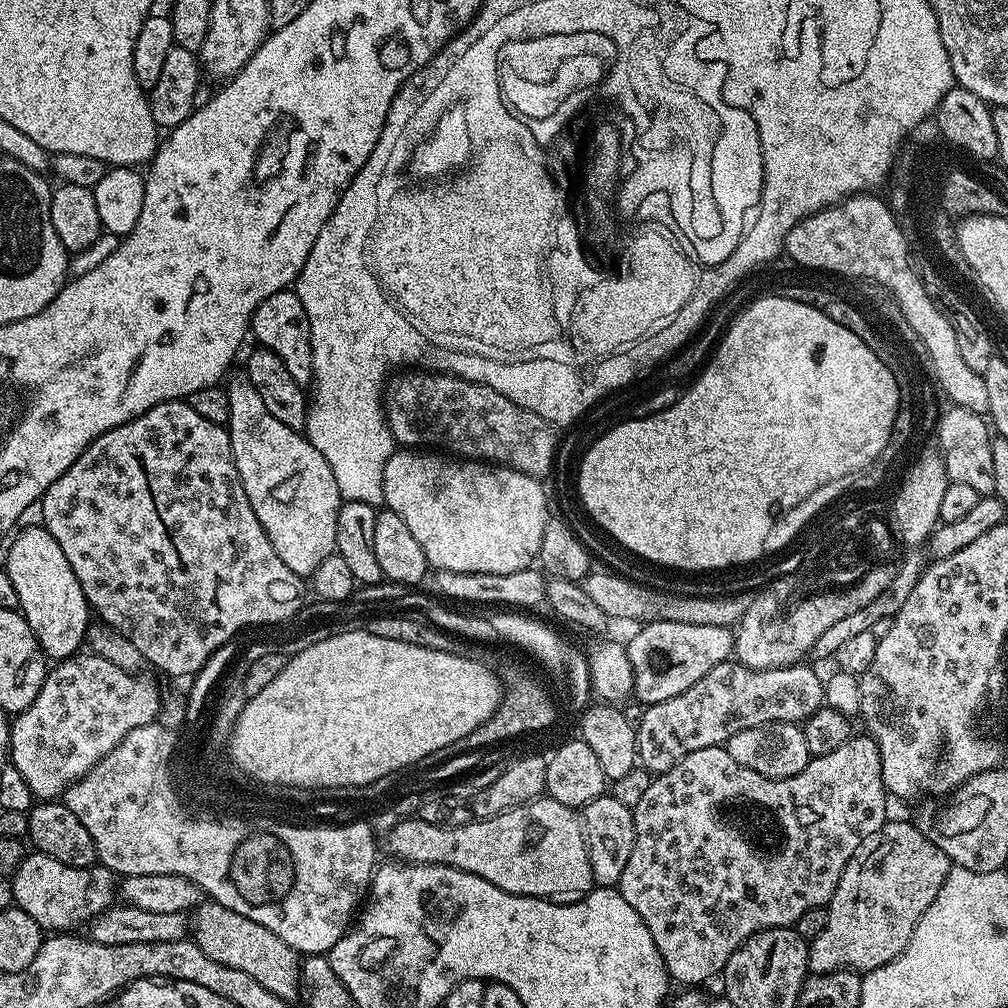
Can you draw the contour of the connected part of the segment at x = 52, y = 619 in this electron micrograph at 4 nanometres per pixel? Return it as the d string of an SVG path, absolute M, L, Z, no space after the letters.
M42 526L23 528L11 537L13 540L8 548L6 565L10 582L14 582L14 590L18 594L18 611L26 618L34 638L49 661L69 660L81 651L88 634L90 609L86 594L82 594L82 586L78 578L74 578L74 570L70 570L70 562L66 562L62 546L54 542L54 534Z

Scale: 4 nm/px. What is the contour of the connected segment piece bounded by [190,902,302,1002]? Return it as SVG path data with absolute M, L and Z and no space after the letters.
M215 902L199 904L190 916L190 936L196 945L206 954L206 958L214 958L222 966L230 966L234 970L242 970L242 974L250 974L254 982L259 982L278 998L289 1002L301 995L302 981L300 970L301 957L278 934L266 930L266 926L258 926L258 922L250 922L250 918L242 918L242 914L234 914L234 910L226 910L226 906Z

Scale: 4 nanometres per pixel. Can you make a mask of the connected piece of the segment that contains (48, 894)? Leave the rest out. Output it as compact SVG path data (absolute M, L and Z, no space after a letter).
M32 850L21 860L19 866L16 867L16 873L12 876L12 899L15 907L30 914L30 918L34 918L34 922L38 922L41 928L60 934L65 930L78 929L76 927L80 923L81 927L85 922L93 920L98 914L102 914L102 910L112 907L114 903L114 874L103 866L91 868L66 866L62 862L58 862L58 858L50 858L46 854Z

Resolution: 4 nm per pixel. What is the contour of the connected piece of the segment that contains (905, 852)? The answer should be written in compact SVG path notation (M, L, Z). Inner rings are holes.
M889 819L875 834L864 840L864 844L846 862L846 870L842 870L842 878L838 878L838 886L826 905L828 917L826 930L818 934L808 945L809 973L837 972L840 968L851 968L858 973L866 973L878 966L886 966L894 958L906 950L910 942L910 934L914 934L914 926L918 926L918 918L926 914L926 906L938 898L938 890L942 890L942 882L946 878L950 861L946 854L934 842L930 842L927 831L915 828L904 820Z

